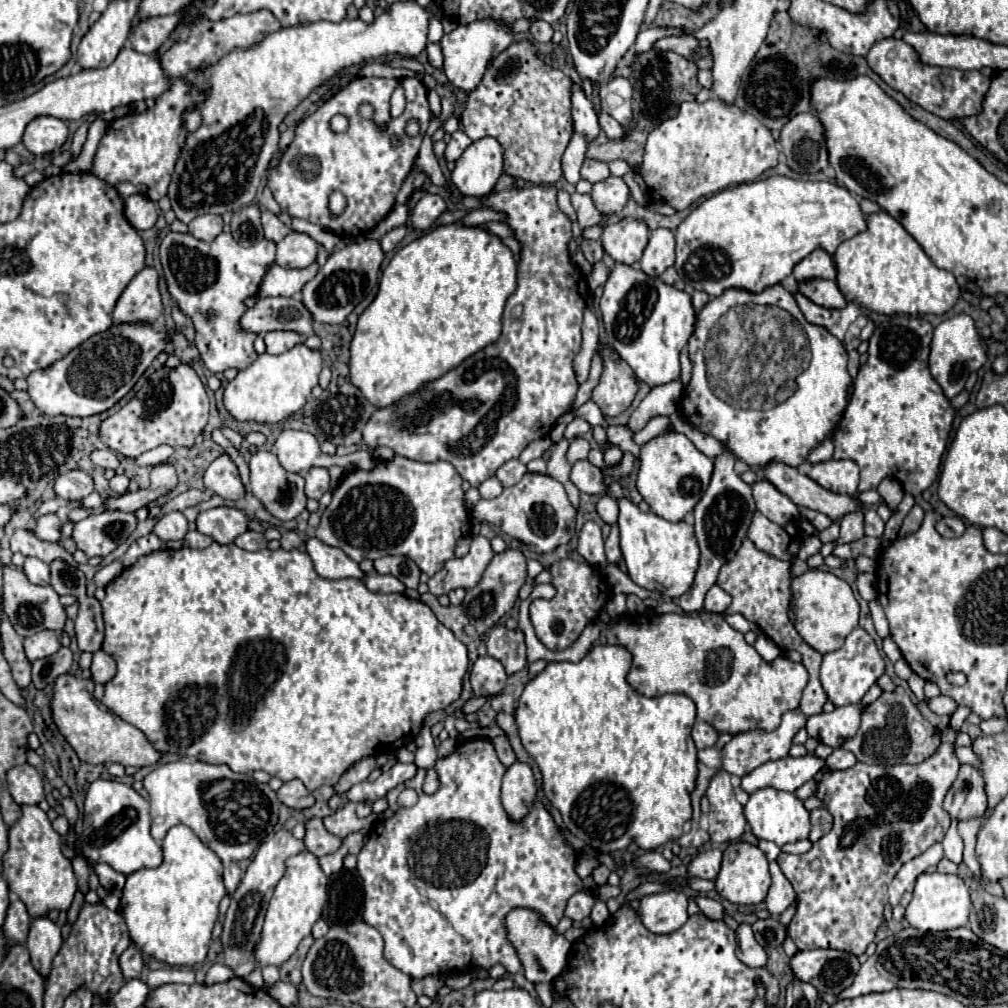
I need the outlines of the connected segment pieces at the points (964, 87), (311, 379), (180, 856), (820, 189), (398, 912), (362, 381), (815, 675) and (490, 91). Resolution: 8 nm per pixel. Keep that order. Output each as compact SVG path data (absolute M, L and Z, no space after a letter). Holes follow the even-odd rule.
M885 38L885 40L877 42L869 50L867 62L869 62L871 70L875 74L879 74L881 80L885 80L887 86L891 86L893 90L899 90L905 98L919 104L923 110L927 110L939 118L945 118L945 120L977 116L983 108L985 94L991 86L991 78L987 78L979 70L963 72L963 70L923 64L913 46L905 44L903 40L895 40L895 38Z
M303 342L293 346L291 350L273 356L261 354L257 360L241 370L225 388L225 408L231 412L235 420L255 420L263 424L275 424L289 418L293 412L301 410L311 390L317 386L319 372L323 368L321 350L311 350Z
M183 824L173 826L165 840L163 840L163 864L157 868L143 868L127 876L123 888L123 916L129 928L129 936L141 952L149 954L151 958L171 964L171 966L193 966L205 960L211 930L219 918L219 902L225 896L223 884L223 862L219 856L203 846L199 838Z
M771 176L765 180L725 188L703 200L675 230L675 270L687 286L703 290L711 298L721 296L729 288L759 294L765 288L775 286L783 278L793 274L793 268L813 250L823 248L833 254L843 240L853 238L865 228L865 214L861 212L857 198L849 190L833 182L811 182Z
M489 740L459 742L451 756L437 760L435 770L441 788L433 796L427 796L421 790L427 774L425 768L419 768L419 774L411 782L405 782L387 794L389 808L395 816L377 822L371 828L369 842L357 856L357 870L365 888L363 920L383 934L387 962L411 978L439 976L463 970L469 964L489 970L497 962L501 962L507 972L515 974L521 970L521 960L507 936L505 918L515 908L527 908L555 928L563 918L567 900L583 890L583 882L575 872L577 850L563 838L551 814L537 798L521 820L515 822L509 818L501 804L503 764ZM405 788L413 788L419 794L419 802L411 808L397 804L397 796Z
M447 224L447 226L439 226L431 232L427 232L425 236L417 238L415 242L407 244L405 248L401 248L391 262L387 264L387 268L381 274L381 282L379 282L379 292L375 296L375 300L365 308L365 312L359 316L357 320L357 328L355 328L355 336L351 340L349 352L351 352L351 360L349 360L349 372L351 372L351 384L355 388L361 390L361 394L375 406L375 408L389 408L393 404L397 404L403 396L417 392L421 386L425 386L427 382L433 382L437 378L441 378L443 374L447 374L449 370L457 368L465 358L473 356L475 352L483 350L485 346L493 344L499 334L501 334L501 316L503 316L503 306L505 300L515 292L517 286L517 264L515 258L511 254L511 250L501 244L501 240L493 234L487 234L481 228L465 228L459 224Z
M749 538L743 540L741 548L737 550L737 554L721 566L719 576L717 576L717 586L721 586L733 600L729 604L729 608L725 610L725 614L743 614L747 620L755 622L761 632L771 638L781 650L797 650L803 656L803 666L809 672L809 684L803 690L801 696L801 704L799 708L807 714L821 714L823 712L823 704L827 702L827 694L821 686L819 680L819 664L821 664L821 654L817 650L813 650L795 630L795 626L789 620L789 604L791 604L791 562L779 560L763 550L759 550ZM739 586L745 586L743 590L739 590Z
M513 42L503 54L499 54L499 58L495 58L495 62L491 62L487 74L483 76L483 82L469 94L463 106L461 126L471 140L481 140L485 136L499 140L503 146L507 174L533 184L555 184L563 174L561 156L573 134L571 80L561 70L545 66L533 52L531 42Z

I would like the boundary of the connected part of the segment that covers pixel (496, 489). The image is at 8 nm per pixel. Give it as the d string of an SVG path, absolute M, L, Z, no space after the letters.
M493 476L493 478L487 478L481 486L479 486L479 492L481 492L481 498L497 498L501 492L503 492L503 484Z

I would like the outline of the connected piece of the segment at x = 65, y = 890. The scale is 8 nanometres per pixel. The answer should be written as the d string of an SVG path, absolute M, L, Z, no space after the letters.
M21 806L19 820L9 828L9 850L3 856L3 874L9 890L27 906L31 918L49 910L67 910L77 890L71 860L63 856L63 838L53 830L51 820L39 806Z

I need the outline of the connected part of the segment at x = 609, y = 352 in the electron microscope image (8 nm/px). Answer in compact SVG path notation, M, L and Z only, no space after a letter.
M599 344L597 352L603 360L603 374L593 388L591 400L599 404L605 418L615 418L623 414L635 400L639 380L629 364L611 348L611 344Z

